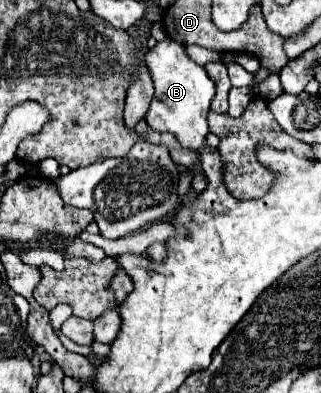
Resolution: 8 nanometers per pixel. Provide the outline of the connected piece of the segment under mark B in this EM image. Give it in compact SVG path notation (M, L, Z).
M171 38L157 42L157 46L145 54L145 62L155 86L155 96L151 100L151 108L145 116L145 122L155 132L171 132L183 148L199 150L205 144L205 136L209 132L207 112L215 96L215 84L207 76L205 68L195 64L185 54L183 46Z

